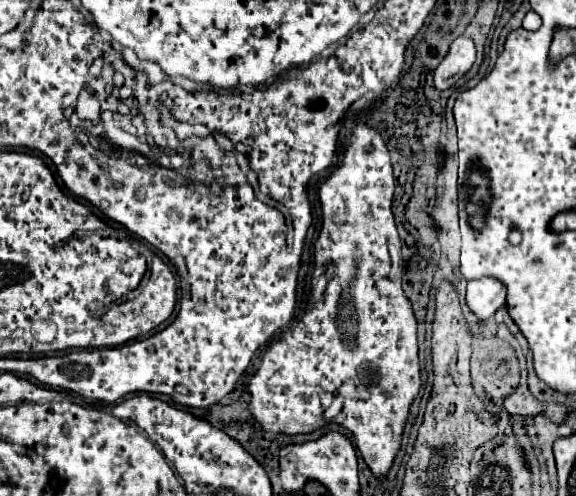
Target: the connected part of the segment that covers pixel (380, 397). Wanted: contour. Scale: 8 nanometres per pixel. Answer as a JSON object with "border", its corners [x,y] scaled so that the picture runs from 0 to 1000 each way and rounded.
{"border":[[[623,250],[613,262],[609,282],[602,286],[602,302],[599,302],[599,323],[592,331],[592,339],[585,339],[578,347],[578,355],[571,355],[557,375],[554,375],[554,403],[557,403],[557,435],[561,435],[561,460],[557,472],[547,488],[547,532],[550,544],[543,552],[543,560],[554,560],[554,573],[547,577],[550,585],[550,601],[540,609],[540,621],[523,637],[519,649],[509,653],[505,665],[498,665],[491,673],[488,685],[481,685],[460,714],[457,714],[457,730],[450,738],[450,746],[443,750],[443,758],[432,766],[432,790],[436,790],[436,831],[443,839],[443,847],[457,859],[457,867],[464,871],[495,871],[495,875],[530,875],[530,871],[543,871],[547,863],[561,859],[561,831],[571,823],[578,794],[585,790],[585,782],[609,762],[616,770],[616,778],[623,786],[637,786],[641,802],[637,806],[620,806],[620,802],[602,802],[595,815],[595,827],[589,835],[589,851],[592,859],[602,867],[602,875],[613,879],[616,899],[623,903],[623,911],[630,915],[637,940],[648,948],[651,960],[665,960],[672,956],[672,948],[682,935],[686,915],[693,911],[696,899],[696,871],[710,835],[710,819],[717,810],[717,802],[727,790],[731,778],[731,758],[727,758],[727,718],[724,718],[724,645],[717,637],[717,617],[710,609],[710,601],[700,589],[696,577],[696,556],[700,556],[701,524],[696,514],[696,484],[689,466],[686,440],[679,427],[679,403],[682,403],[682,387],[686,387],[686,355],[682,355],[682,339],[679,339],[679,319],[675,319],[675,302],[665,286],[665,278],[648,262],[637,258],[634,250]]]}

